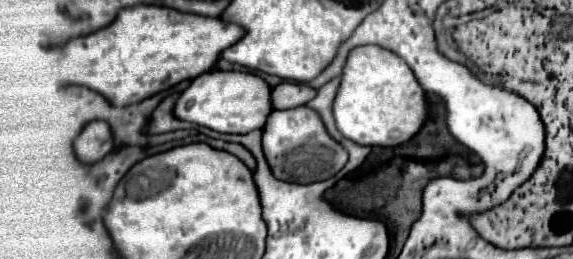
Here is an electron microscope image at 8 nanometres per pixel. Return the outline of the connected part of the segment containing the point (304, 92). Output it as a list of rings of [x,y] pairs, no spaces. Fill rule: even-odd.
[[[282,82],[272,90],[272,104],[276,110],[284,108],[294,108],[294,106],[304,106],[316,96],[316,90],[310,88],[308,84],[298,84],[298,82]]]

